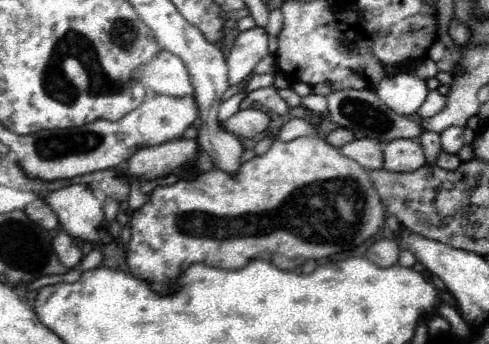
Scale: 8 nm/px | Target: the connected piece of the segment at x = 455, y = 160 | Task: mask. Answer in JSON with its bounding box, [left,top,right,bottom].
[438,152,460,170]

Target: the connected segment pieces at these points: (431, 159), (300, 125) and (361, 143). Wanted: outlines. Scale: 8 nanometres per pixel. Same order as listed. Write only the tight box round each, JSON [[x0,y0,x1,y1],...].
[[420,132,442,164],[280,118,320,142],[340,138,382,170]]

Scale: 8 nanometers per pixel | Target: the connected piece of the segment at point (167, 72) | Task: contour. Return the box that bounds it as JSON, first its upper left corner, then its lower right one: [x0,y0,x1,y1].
[126,50,194,102]

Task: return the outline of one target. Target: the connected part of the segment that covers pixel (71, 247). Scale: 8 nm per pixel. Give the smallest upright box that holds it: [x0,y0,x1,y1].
[52,230,80,268]

